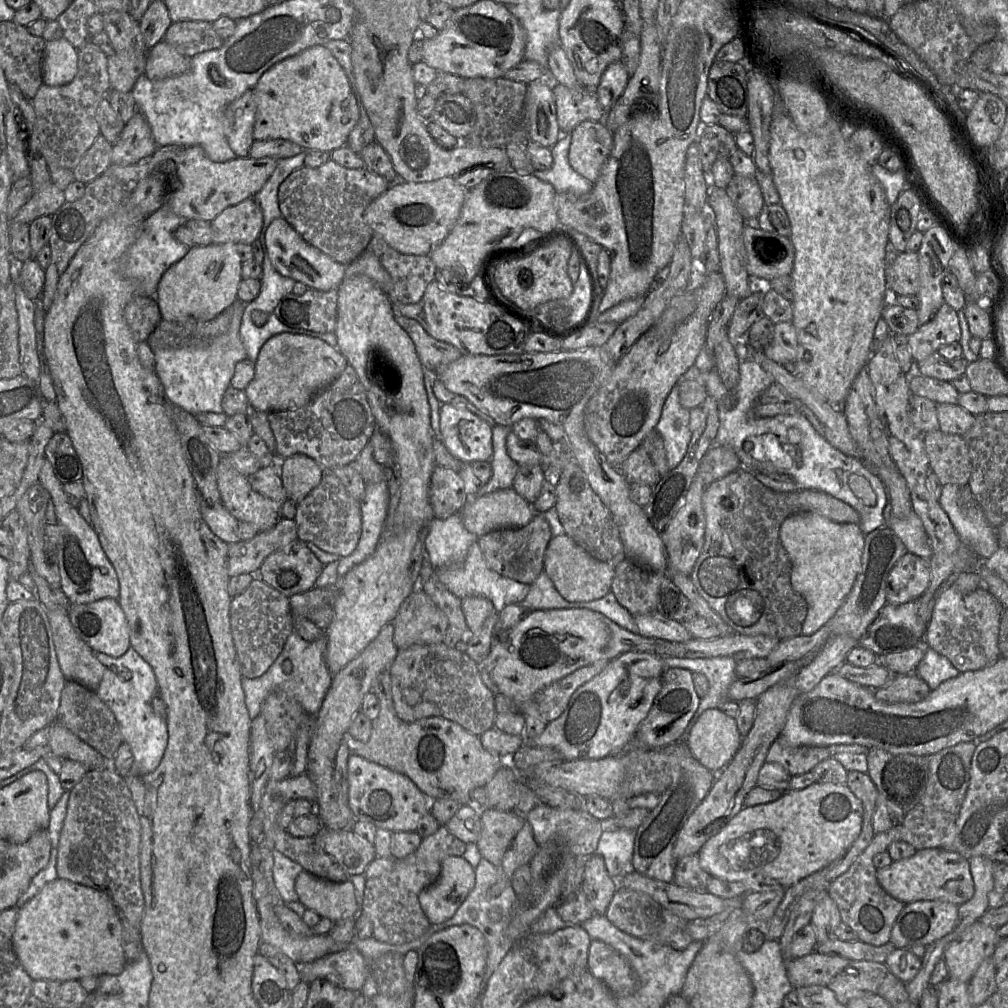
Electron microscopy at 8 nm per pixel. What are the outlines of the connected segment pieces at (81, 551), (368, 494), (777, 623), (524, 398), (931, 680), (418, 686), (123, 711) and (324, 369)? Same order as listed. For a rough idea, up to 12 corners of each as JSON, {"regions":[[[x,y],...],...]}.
{"regions":[[[46,457],[39,482],[57,524],[69,603],[118,600],[120,584],[92,525]],[[387,479],[365,484],[362,533],[341,557],[343,578],[376,549],[389,506]],[[745,469],[703,494],[689,575],[734,633],[800,636],[788,516],[859,524],[822,491]],[[602,347],[461,355],[437,374],[493,425],[561,426],[626,556],[667,574],[662,535],[585,431]],[[925,646],[913,673],[930,690],[960,674],[946,657]],[[444,643],[399,650],[389,668],[404,722],[442,717],[480,736],[495,694]],[[131,646],[104,666],[95,693],[134,761],[151,773],[168,744],[150,664]],[[318,338],[268,339],[244,389],[252,409],[306,405],[348,366]]]}

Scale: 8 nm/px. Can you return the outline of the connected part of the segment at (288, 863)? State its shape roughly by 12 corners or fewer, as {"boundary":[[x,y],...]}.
{"boundary":[[273,850],[273,879],[281,901],[296,902],[304,868]]}

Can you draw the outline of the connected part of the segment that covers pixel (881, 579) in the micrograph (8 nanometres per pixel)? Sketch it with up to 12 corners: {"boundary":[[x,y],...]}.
{"boundary":[[886,525],[865,535],[861,570],[828,622],[862,638],[887,604],[886,583],[907,552]]}

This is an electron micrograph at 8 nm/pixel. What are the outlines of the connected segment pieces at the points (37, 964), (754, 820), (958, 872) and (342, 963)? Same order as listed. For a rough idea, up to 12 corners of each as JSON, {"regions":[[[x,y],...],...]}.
{"regions":[[[67,879],[19,909],[33,981],[119,975],[110,896]],[[814,782],[742,808],[699,852],[748,892],[787,889],[858,838],[863,804]],[[939,848],[877,869],[904,904],[959,906],[974,894],[969,860]],[[355,946],[296,965],[307,984],[324,979],[361,992],[370,975]]]}

